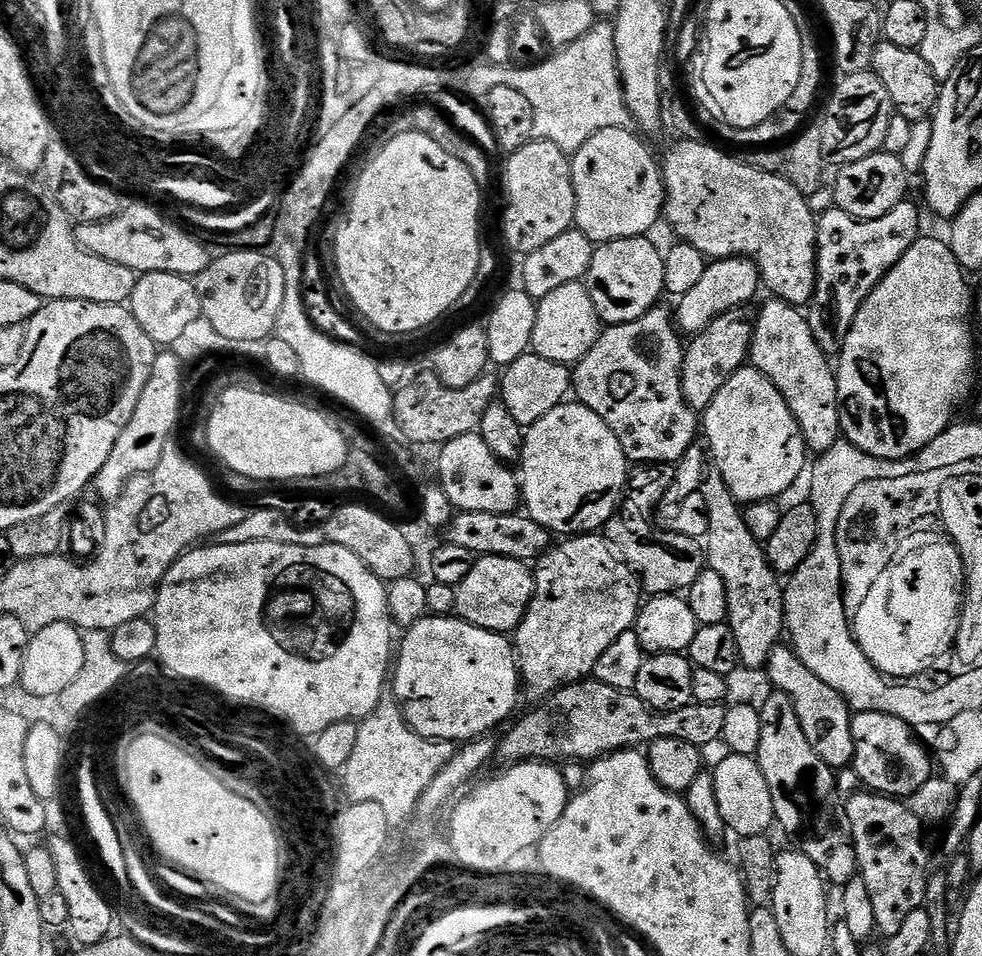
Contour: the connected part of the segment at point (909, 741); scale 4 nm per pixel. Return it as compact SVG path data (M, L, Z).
M855 713L852 733L855 748L852 768L868 787L890 796L907 798L933 777L934 760L931 753L914 736L913 727L902 720L882 713Z

